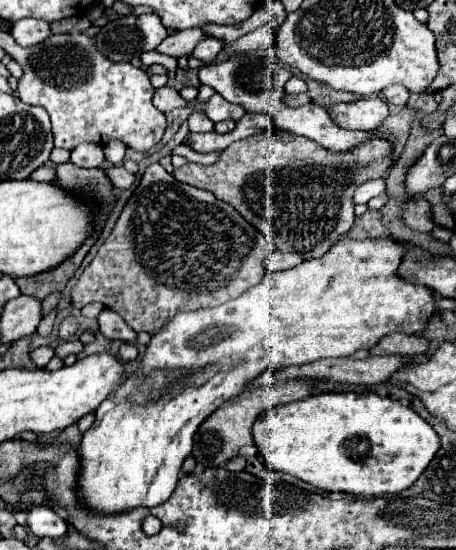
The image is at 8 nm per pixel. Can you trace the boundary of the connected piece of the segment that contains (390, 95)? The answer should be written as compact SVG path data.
M392 85L392 87L386 87L384 89L384 97L386 97L388 103L404 107L406 101L408 101L408 91L402 85Z

